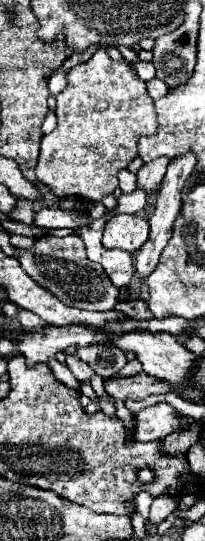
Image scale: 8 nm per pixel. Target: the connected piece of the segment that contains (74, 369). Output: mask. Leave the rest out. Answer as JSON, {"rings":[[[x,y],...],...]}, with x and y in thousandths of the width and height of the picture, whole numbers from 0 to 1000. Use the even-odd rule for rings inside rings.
{"rings":[[[327,656],[317,675],[346,682],[346,689],[356,689],[385,704],[434,704],[444,693],[454,693],[454,682],[444,682],[424,671],[405,671],[395,664],[376,664],[376,656]]]}

